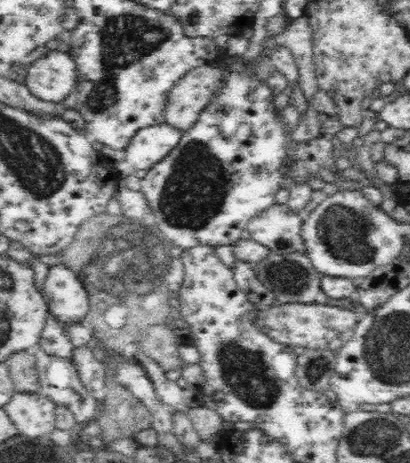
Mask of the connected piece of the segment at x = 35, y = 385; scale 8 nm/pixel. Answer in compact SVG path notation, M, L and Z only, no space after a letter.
M26 351L10 354L5 363L9 366L15 393L37 393L39 391L38 369L34 355Z

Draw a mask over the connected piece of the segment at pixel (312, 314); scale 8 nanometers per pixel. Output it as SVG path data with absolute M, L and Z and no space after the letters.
M302 302L263 307L260 317L262 317L263 324L266 325L267 335L277 342L335 352L341 348L346 340L350 340L354 326L358 322L356 312L342 310L336 306L302 304Z

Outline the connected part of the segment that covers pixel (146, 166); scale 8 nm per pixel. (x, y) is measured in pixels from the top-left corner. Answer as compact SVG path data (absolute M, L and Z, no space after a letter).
M162 122L140 128L124 149L126 156L116 164L120 178L125 178L134 171L148 171L154 164L172 151L180 141L182 132Z

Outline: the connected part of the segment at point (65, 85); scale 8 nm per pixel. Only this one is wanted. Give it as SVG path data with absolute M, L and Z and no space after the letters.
M62 50L50 51L40 62L29 68L25 84L36 99L58 103L67 99L79 82L79 72L73 56Z

